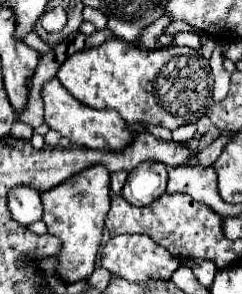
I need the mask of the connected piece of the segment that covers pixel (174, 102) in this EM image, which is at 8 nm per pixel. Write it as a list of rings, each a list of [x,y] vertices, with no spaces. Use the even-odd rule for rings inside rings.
[[[109,39],[99,47],[83,49],[67,57],[57,79],[87,107],[117,109],[129,123],[137,123],[137,115],[143,113],[145,123],[171,131],[195,123],[205,115],[205,107],[213,103],[213,73],[209,61],[191,47],[171,45],[147,51],[121,39]]]

